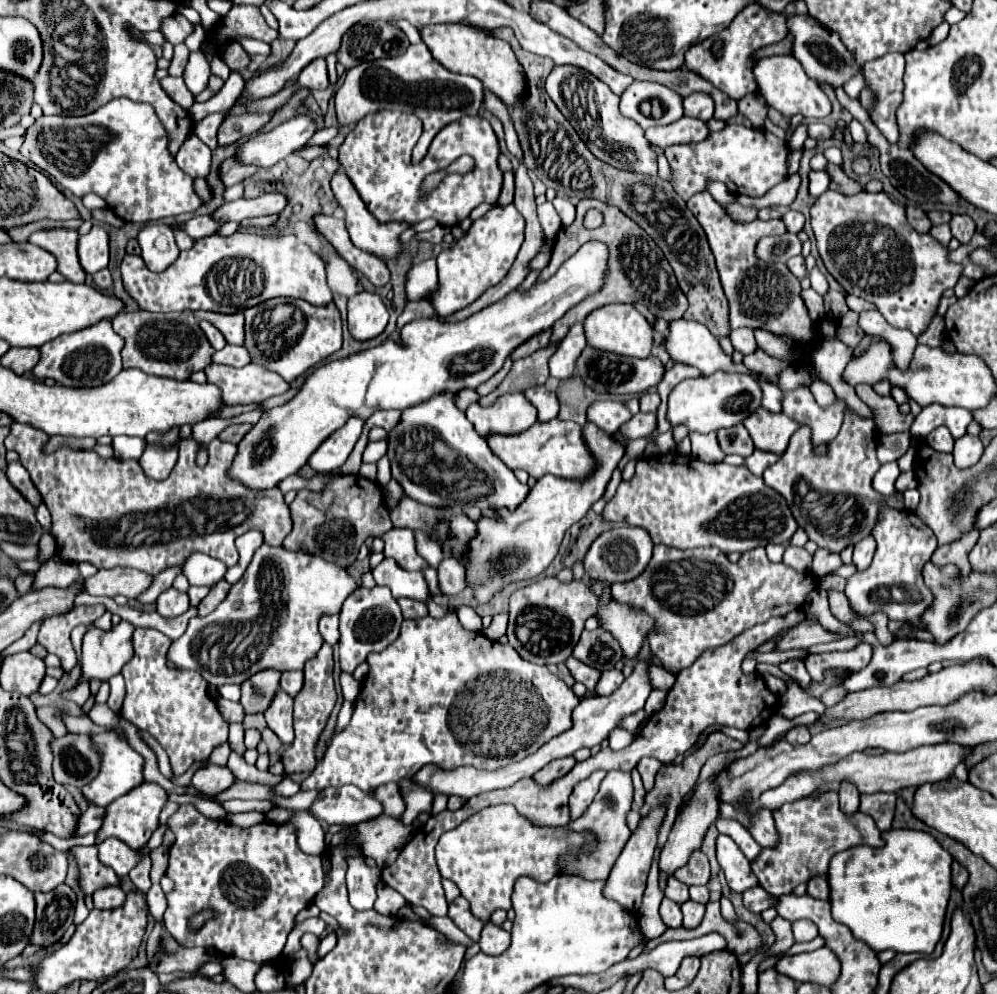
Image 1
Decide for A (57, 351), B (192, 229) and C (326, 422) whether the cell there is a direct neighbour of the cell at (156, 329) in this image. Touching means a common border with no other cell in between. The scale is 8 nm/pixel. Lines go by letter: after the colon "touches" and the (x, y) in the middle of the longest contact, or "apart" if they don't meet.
A: touches (123, 341)
B: apart
C: apart

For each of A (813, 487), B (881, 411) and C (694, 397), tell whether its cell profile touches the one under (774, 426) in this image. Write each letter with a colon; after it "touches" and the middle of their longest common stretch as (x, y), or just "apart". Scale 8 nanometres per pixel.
A: touches (790, 439)
B: apart
C: touches (751, 412)

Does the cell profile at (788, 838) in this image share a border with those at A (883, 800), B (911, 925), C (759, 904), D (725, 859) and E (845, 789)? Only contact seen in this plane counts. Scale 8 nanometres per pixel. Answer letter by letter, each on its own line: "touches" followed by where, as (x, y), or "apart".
A: touches (872, 818)
B: touches (855, 846)
C: touches (766, 891)
D: touches (753, 873)
E: touches (842, 809)

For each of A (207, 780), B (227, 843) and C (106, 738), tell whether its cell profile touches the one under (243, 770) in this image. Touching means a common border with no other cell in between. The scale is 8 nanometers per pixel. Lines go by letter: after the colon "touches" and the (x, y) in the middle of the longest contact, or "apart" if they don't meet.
A: touches (231, 773)
B: apart
C: apart

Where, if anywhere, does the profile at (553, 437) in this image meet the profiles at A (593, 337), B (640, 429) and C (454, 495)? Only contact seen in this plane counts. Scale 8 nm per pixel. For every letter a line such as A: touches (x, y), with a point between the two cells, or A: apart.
A: apart
B: apart
C: touches (497, 456)

